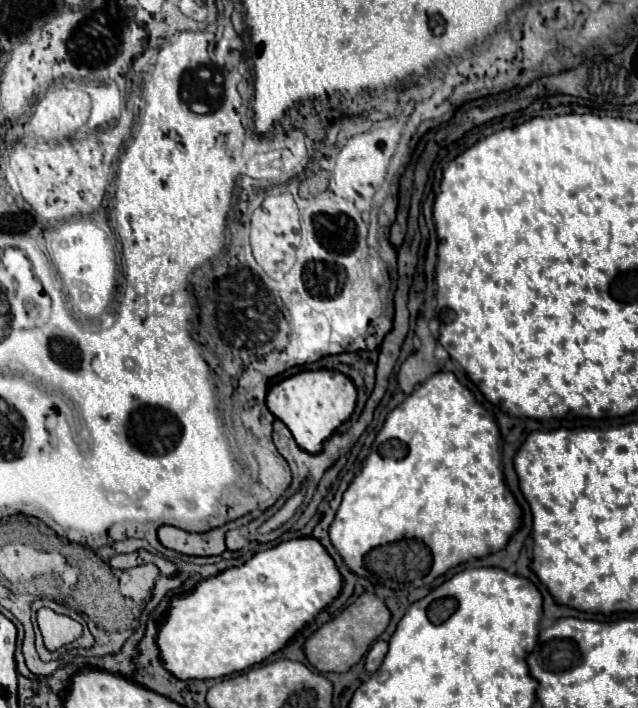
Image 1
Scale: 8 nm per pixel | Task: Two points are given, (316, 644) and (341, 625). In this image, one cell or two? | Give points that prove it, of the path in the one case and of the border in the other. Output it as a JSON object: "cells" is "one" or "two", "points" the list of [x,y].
{"cells":"one","points":[[334,642]]}

